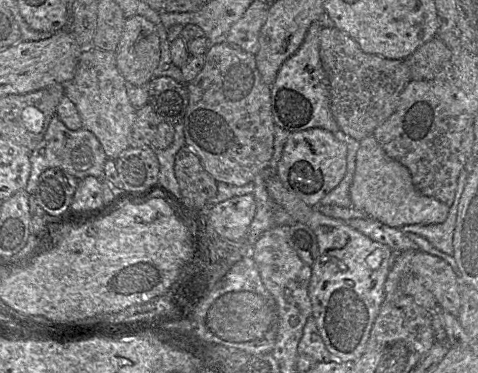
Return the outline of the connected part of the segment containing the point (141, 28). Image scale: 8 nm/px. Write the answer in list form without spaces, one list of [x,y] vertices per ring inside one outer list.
[[[142,16],[126,19],[115,51],[116,66],[132,86],[147,86],[160,58],[160,43],[153,23]]]

